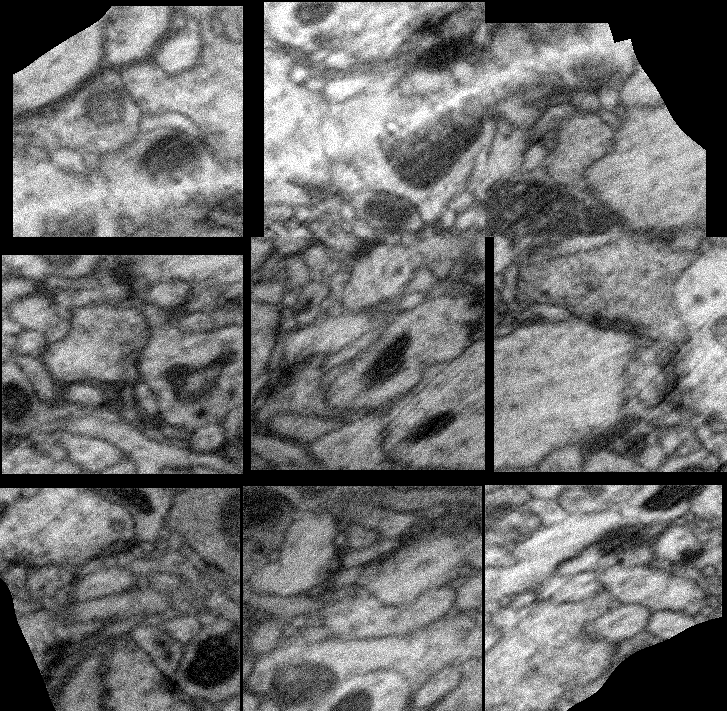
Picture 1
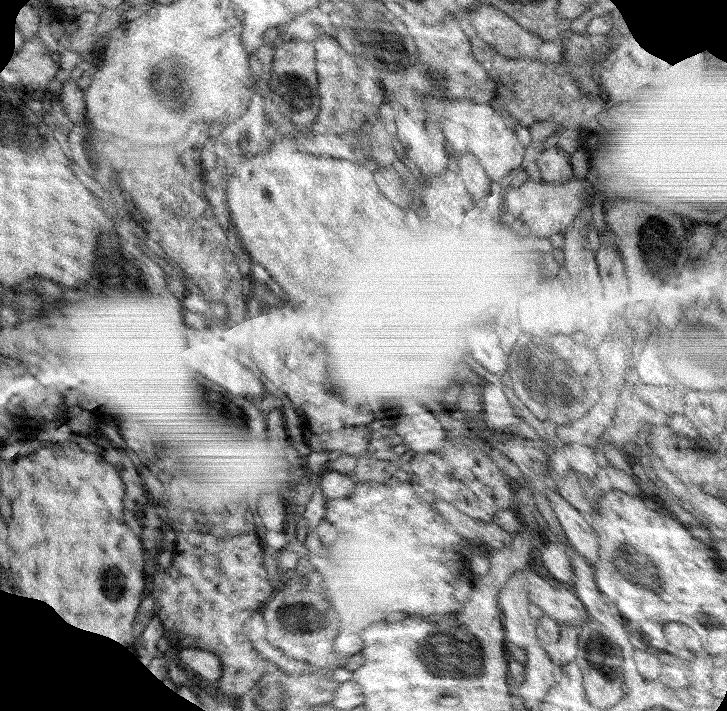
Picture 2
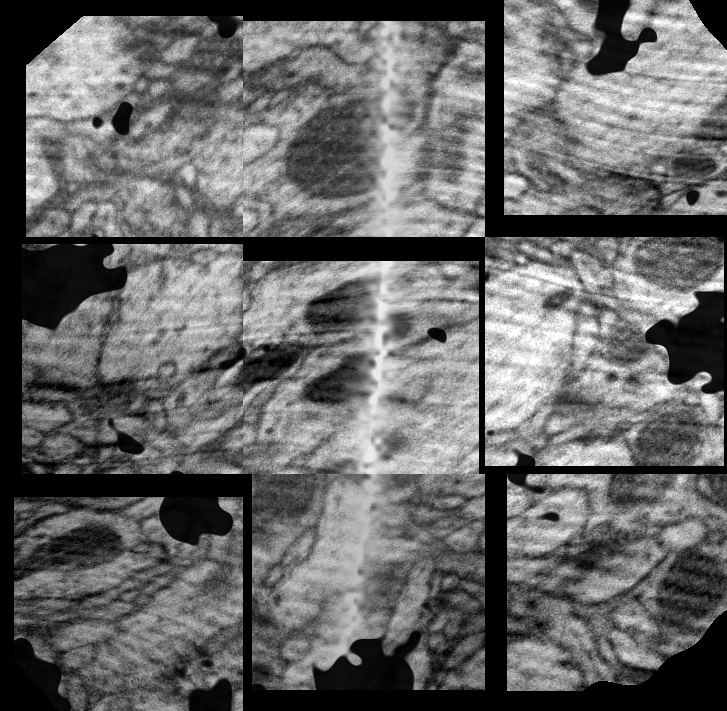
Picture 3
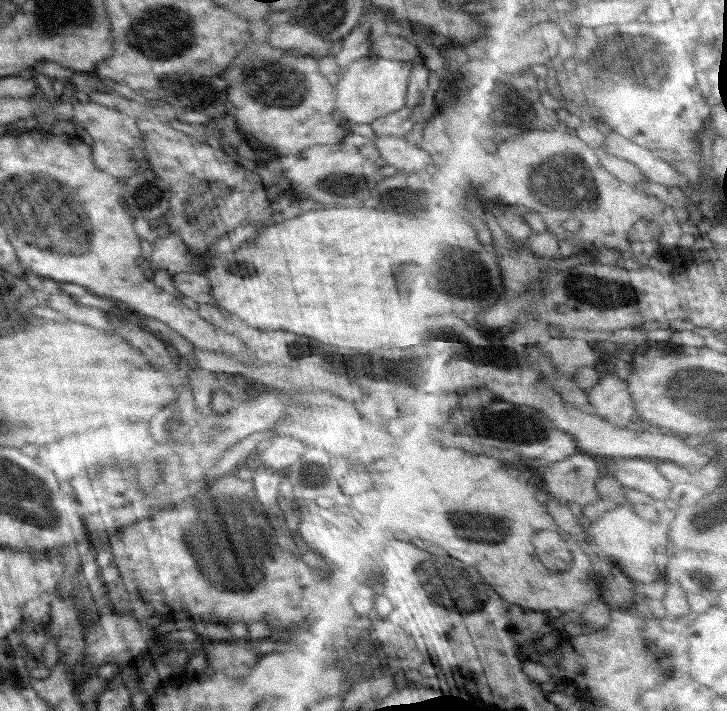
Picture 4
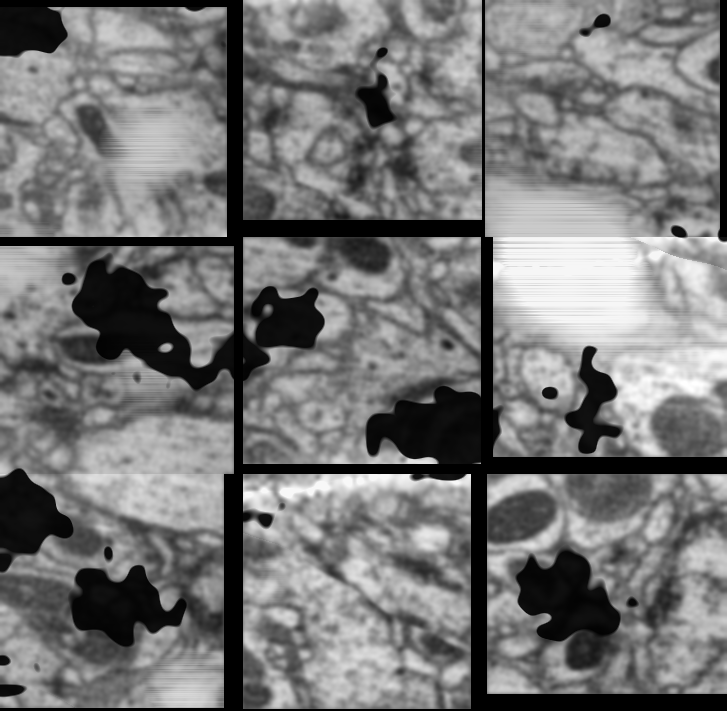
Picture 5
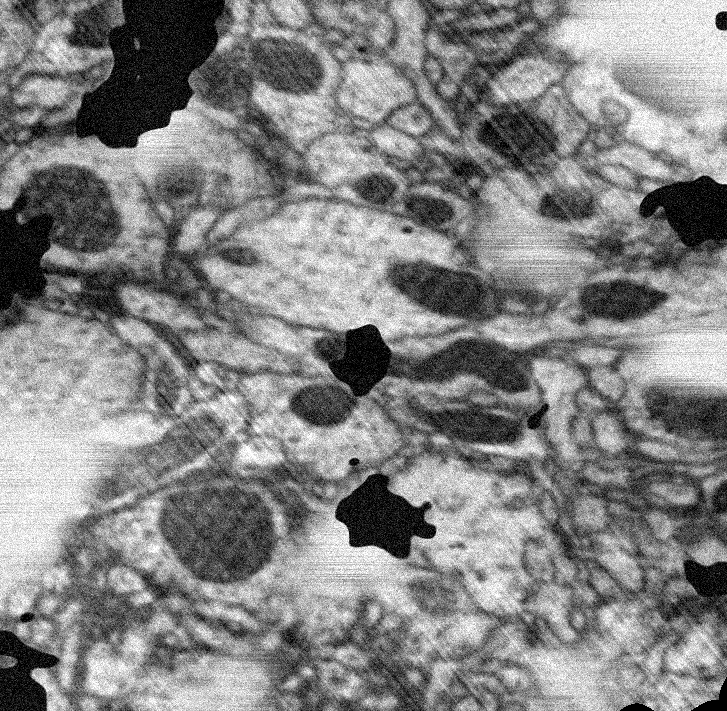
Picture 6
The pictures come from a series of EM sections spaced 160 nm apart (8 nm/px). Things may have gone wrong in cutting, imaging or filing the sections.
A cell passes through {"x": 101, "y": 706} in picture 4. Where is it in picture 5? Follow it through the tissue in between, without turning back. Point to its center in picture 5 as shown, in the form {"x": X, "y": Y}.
{"x": 677, "y": 404}

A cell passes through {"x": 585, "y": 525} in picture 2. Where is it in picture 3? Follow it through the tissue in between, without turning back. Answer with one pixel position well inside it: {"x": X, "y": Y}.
{"x": 150, "y": 504}

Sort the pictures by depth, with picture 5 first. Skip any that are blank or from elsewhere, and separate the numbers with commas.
5, 1, 2, 3, 6, 4

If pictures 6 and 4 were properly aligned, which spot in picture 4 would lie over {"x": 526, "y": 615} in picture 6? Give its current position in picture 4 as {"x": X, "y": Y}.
{"x": 549, "y": 611}

